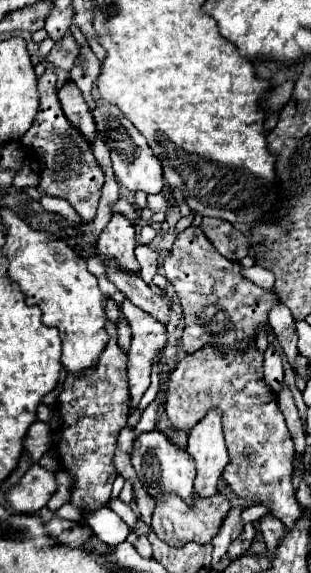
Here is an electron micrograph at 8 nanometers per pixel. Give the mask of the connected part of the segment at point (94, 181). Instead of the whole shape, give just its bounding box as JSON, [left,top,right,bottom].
[19,67,103,221]

